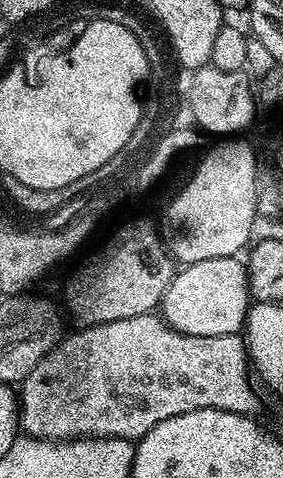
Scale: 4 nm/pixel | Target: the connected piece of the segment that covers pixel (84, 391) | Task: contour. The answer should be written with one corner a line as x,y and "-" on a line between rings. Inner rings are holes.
157,313
128,316
128,320
112,320
108,324
96,324
75,329
75,334
67,333
53,350
49,350
43,358
28,372
28,376
20,384
18,399
18,420
23,435
31,438
44,438
47,442
64,442
71,438
142,438
160,420
168,420
168,416
180,416
180,412
196,412
200,408
216,408
224,412
257,415
262,402
254,391
250,355
246,352
246,339
241,333
224,336
188,336
184,332
176,332
168,323
162,321

